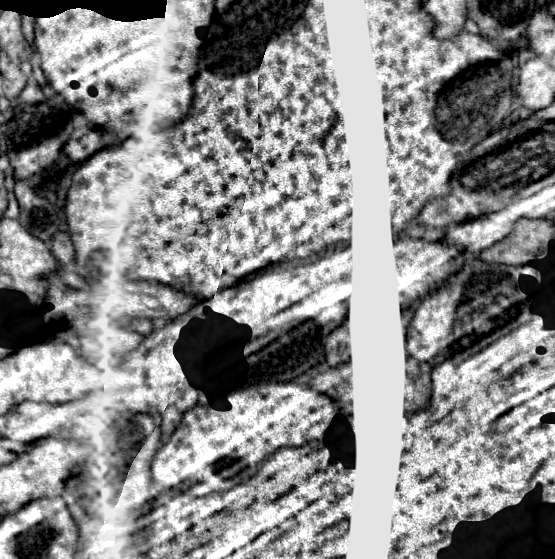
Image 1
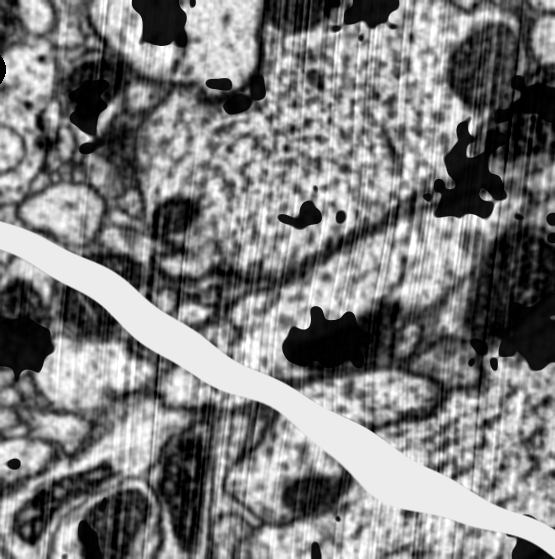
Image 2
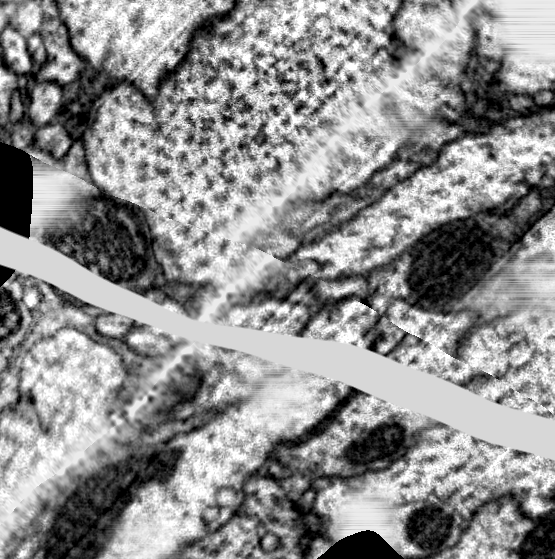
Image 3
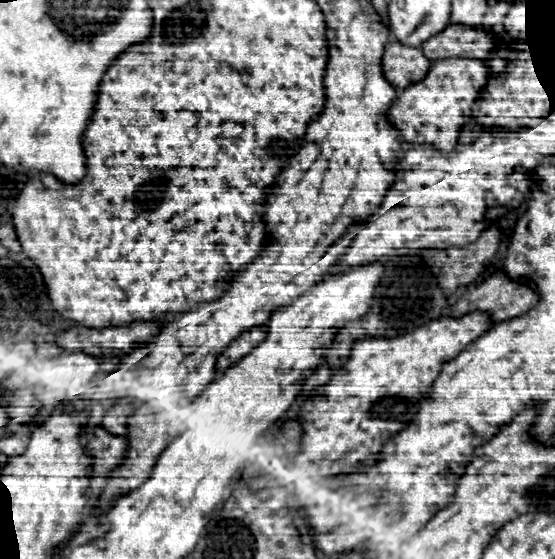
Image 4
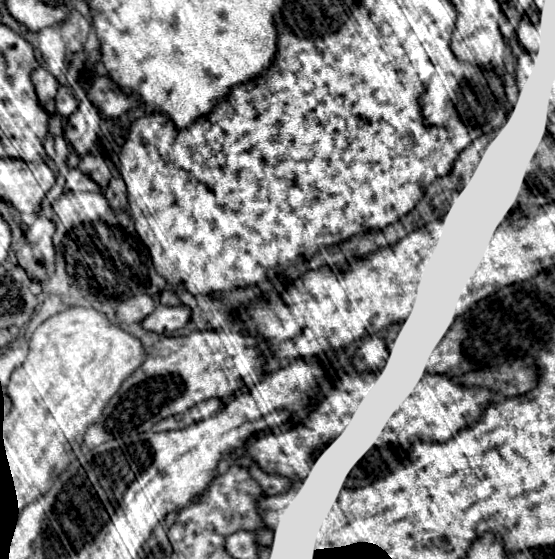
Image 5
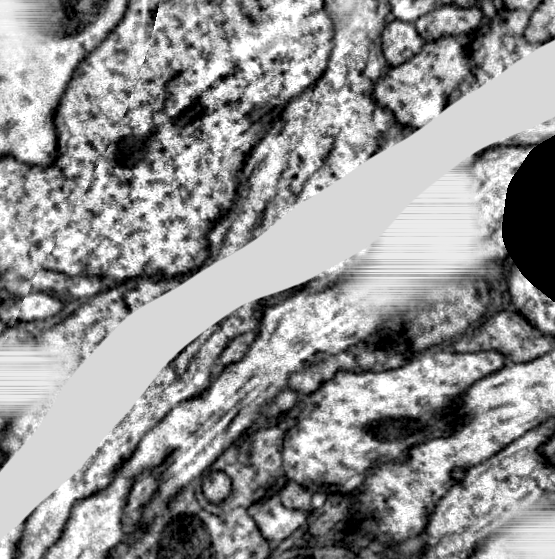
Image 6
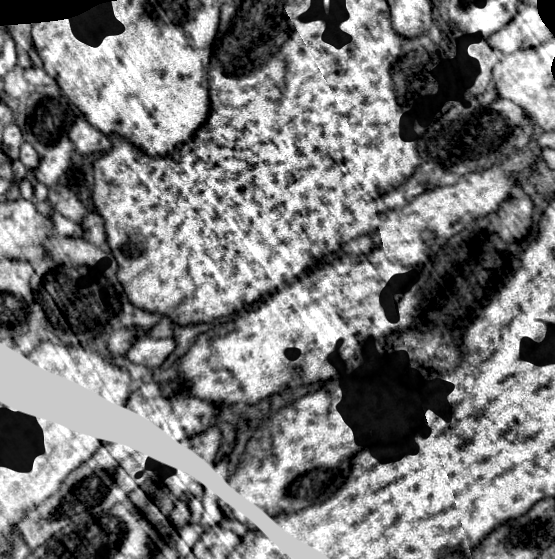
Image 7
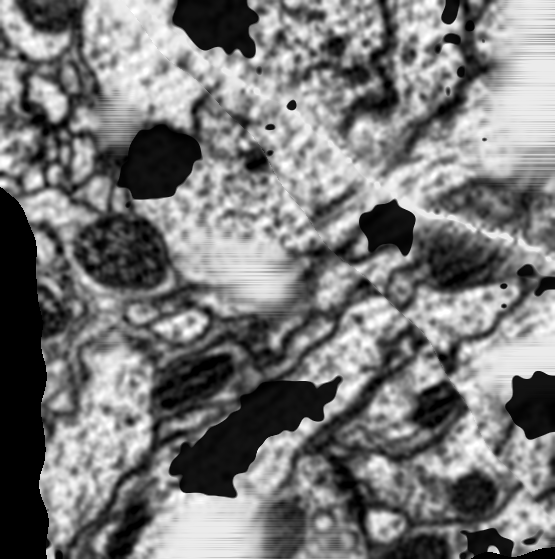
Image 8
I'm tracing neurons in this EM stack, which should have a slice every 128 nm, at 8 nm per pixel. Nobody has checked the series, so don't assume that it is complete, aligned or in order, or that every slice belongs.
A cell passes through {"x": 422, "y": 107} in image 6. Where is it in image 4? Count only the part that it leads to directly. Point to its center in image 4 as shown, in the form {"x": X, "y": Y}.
{"x": 430, "y": 112}

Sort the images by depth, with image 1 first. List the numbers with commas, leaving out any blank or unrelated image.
1, 2, 7, 5, 3, 8, 4, 6

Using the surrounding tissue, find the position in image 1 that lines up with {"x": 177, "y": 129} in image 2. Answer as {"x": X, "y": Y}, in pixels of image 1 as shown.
{"x": 107, "y": 188}

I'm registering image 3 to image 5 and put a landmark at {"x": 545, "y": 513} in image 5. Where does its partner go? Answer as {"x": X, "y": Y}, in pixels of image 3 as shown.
{"x": 533, "y": 495}

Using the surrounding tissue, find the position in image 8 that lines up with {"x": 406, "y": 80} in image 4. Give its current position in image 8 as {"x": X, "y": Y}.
{"x": 472, "y": 8}

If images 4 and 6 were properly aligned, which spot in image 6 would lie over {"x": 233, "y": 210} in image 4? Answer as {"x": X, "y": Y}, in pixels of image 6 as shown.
{"x": 223, "y": 169}

